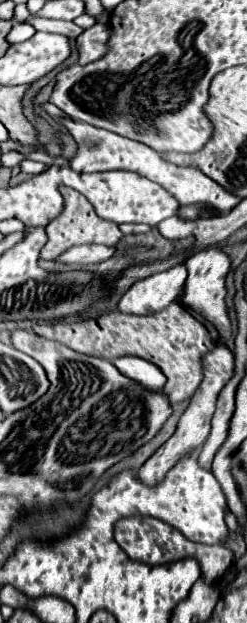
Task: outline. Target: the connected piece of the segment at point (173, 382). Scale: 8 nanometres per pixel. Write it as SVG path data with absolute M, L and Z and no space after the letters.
M173 302L171 308L149 316L125 316L117 310L87 322L35 324L33 330L35 334L47 340L61 342L67 348L73 348L75 352L87 356L103 360L115 360L119 356L137 356L155 364L167 376L162 391L172 405L193 398L193 394L203 382L203 356L213 350L217 342L217 330L211 324L207 326L205 320L201 322L199 316L185 308L181 302Z

